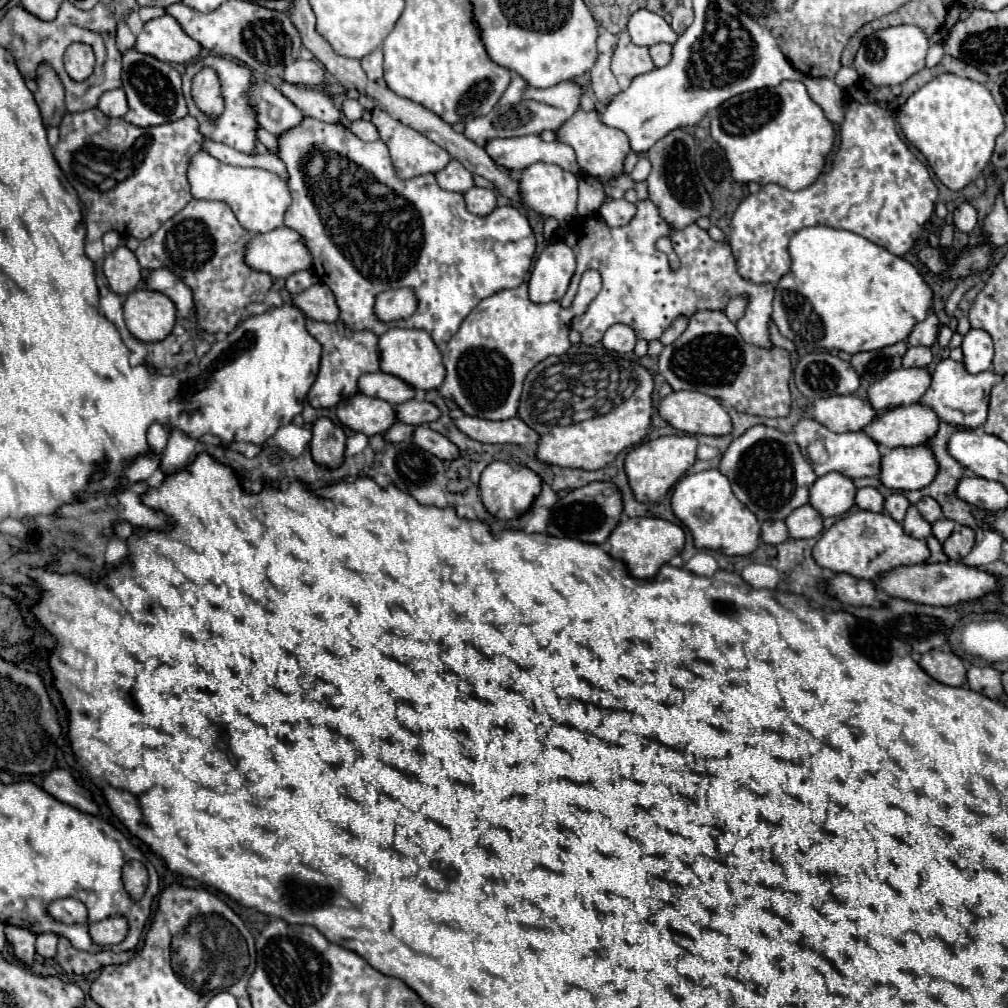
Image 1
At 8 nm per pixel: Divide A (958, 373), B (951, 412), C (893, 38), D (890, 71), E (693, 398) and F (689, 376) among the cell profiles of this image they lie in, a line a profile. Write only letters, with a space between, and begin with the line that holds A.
A B
C D
E
F

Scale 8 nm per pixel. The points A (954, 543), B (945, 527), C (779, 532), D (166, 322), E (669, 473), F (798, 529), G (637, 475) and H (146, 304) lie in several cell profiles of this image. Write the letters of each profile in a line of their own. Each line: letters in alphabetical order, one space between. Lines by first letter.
A
B
C
D H
E G
F

